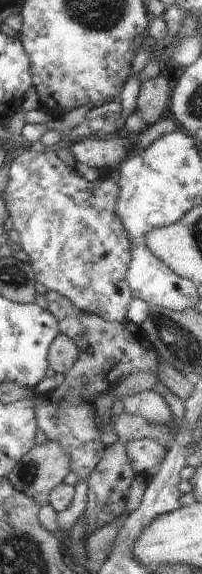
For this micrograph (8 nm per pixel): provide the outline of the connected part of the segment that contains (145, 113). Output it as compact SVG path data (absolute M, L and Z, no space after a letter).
M157 75L143 81L136 100L137 114L151 126L165 114L172 95L170 82L165 76Z

